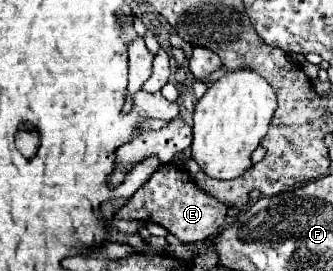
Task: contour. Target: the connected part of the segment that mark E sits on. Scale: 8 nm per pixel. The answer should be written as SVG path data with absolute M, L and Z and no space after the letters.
M166 163L162 165L152 177L132 195L132 199L114 215L114 219L128 219L128 221L148 221L162 225L168 233L178 237L182 243L202 241L210 235L218 233L228 217L228 207L220 205L212 195L202 191L188 171Z

